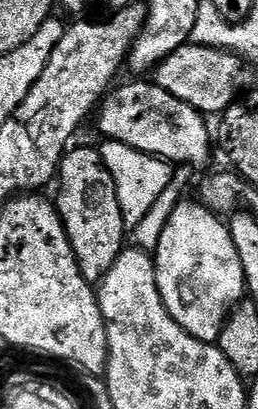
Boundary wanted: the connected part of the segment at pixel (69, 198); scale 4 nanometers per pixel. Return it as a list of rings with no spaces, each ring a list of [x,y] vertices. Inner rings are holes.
[[[78,147],[67,150],[62,157],[62,166],[60,168],[60,183],[62,179],[62,188],[58,191],[56,206],[58,215],[62,219],[62,224],[66,230],[68,241],[74,250],[76,261],[80,265],[80,273],[87,279],[91,285],[97,285],[102,282],[102,278],[112,269],[116,257],[124,249],[122,238],[127,238],[128,228],[122,219],[120,213],[120,201],[116,197],[116,185],[112,181],[112,173],[102,160],[102,152],[95,147]]]

